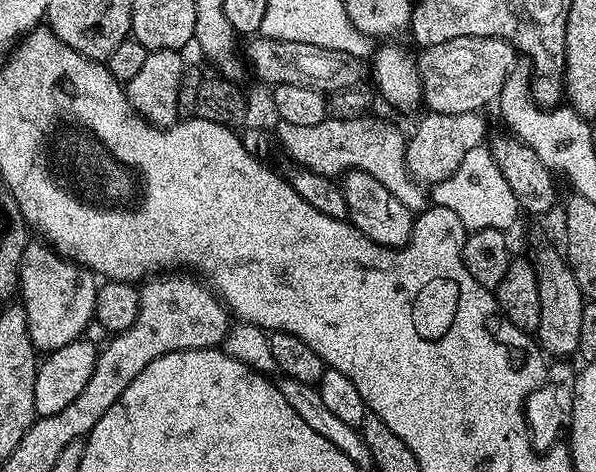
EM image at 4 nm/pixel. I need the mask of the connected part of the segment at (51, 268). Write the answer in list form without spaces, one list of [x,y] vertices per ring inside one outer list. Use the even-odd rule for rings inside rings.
[[[30,240],[21,257],[19,298],[27,312],[27,332],[31,332],[31,344],[39,352],[50,352],[80,339],[89,322],[94,321],[95,296],[98,279],[92,270],[85,269],[68,258],[62,258],[52,246],[41,240]]]

